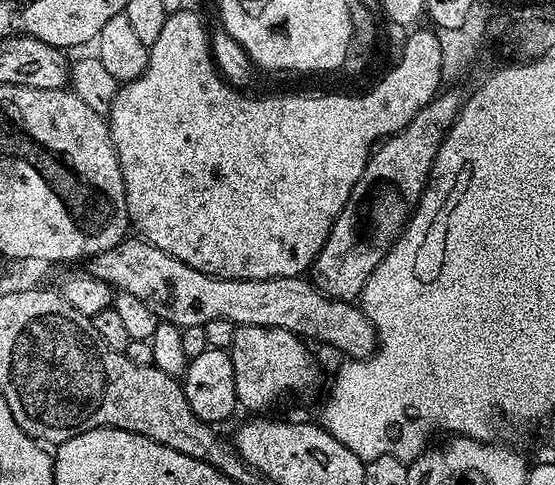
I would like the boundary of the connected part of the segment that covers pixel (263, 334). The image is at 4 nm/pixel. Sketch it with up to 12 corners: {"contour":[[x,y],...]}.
{"contour":[[237,325],[236,404],[308,393],[320,369],[296,334]]}

